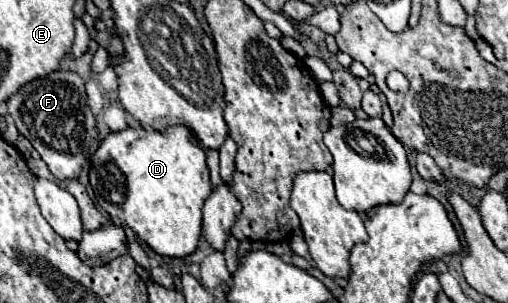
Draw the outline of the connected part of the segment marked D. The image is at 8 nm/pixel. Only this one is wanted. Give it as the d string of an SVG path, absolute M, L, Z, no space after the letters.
M175 125L167 131L139 127L109 133L91 157L89 181L99 205L111 215L111 219L129 225L133 233L155 253L165 257L187 257L197 249L201 237L201 209L213 187L209 181L205 151L193 141L187 127Z

